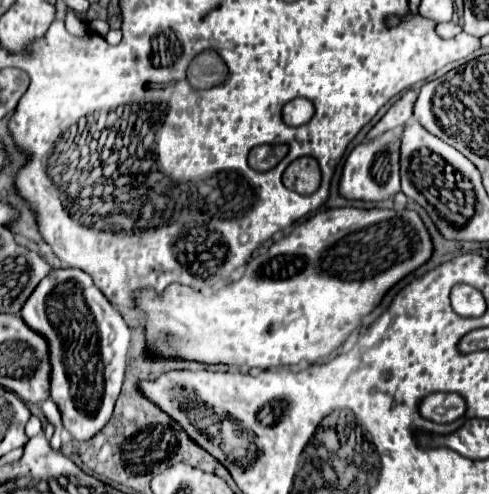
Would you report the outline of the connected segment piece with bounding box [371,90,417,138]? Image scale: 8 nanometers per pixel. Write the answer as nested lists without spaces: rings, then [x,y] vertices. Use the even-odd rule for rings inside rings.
[[[407,90],[405,94],[401,94],[399,100],[395,100],[391,104],[391,108],[387,110],[387,114],[373,126],[371,136],[381,136],[387,130],[399,130],[403,128],[411,118],[413,118],[413,104],[417,100],[417,92],[415,90]]]

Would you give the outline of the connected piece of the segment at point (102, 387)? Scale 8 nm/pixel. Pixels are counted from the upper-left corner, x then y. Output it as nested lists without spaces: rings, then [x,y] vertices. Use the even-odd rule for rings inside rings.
[[[77,268],[51,270],[21,310],[25,324],[45,336],[49,346],[49,396],[57,404],[63,428],[77,440],[89,440],[111,418],[121,392],[125,356],[129,348],[129,328],[111,306],[91,276]]]

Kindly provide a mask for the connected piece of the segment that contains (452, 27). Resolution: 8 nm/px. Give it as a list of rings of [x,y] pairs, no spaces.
[[[447,22],[447,24],[437,24],[437,32],[441,38],[453,38],[461,32],[463,28],[457,22]]]

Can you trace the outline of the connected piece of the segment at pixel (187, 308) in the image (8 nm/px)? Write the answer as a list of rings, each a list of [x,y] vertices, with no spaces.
[[[321,210],[299,222],[291,234],[271,244],[263,254],[251,258],[239,280],[221,286],[211,296],[183,284],[171,284],[163,292],[141,288],[135,296],[135,308],[145,314],[147,352],[157,358],[249,368],[295,366],[301,360],[313,364],[319,358],[337,352],[345,338],[359,328],[361,318],[381,302],[393,284],[429,260],[431,250],[429,232],[413,210]]]

